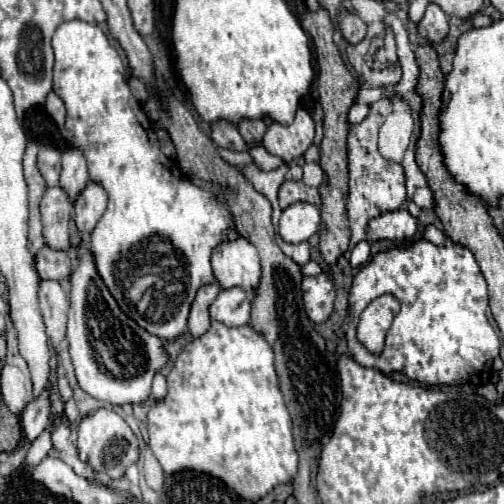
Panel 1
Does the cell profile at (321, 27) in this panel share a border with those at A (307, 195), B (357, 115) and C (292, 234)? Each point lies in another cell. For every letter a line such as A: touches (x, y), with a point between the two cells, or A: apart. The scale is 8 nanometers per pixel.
A: touches (320, 197)
B: touches (347, 115)
C: touches (320, 219)

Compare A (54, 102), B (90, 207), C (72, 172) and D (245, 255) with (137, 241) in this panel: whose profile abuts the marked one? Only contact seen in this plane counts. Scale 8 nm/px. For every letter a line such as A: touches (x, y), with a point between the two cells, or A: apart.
A: touches (64, 107)
B: touches (106, 204)
C: touches (84, 157)
D: touches (211, 255)

